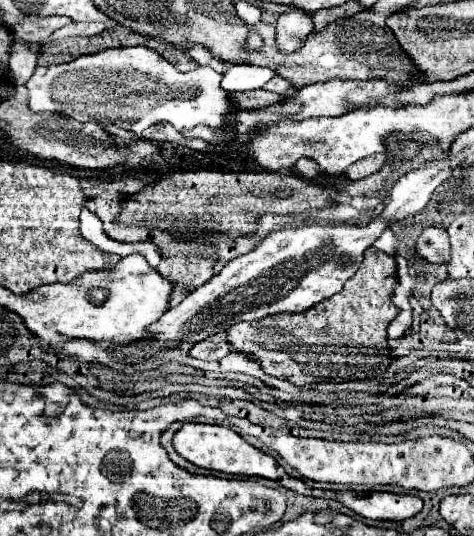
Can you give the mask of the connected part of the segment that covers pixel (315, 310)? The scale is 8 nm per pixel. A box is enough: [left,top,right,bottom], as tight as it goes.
[227,248,397,384]

